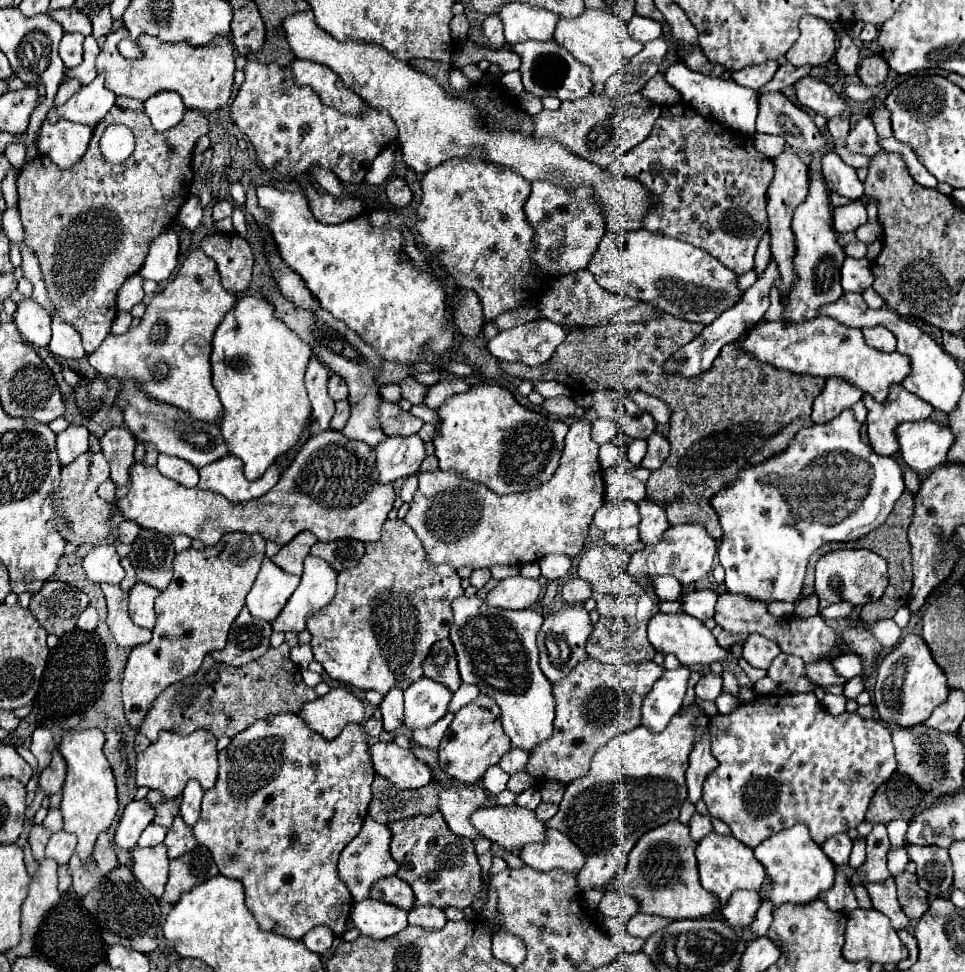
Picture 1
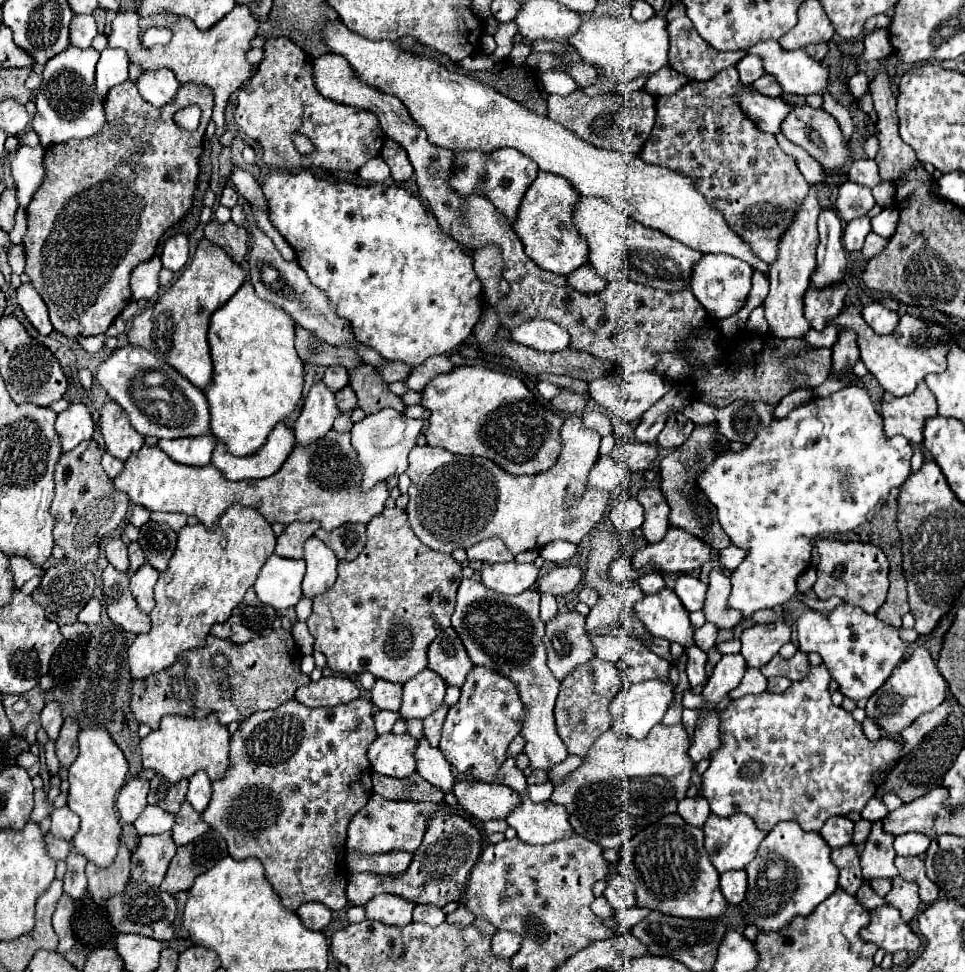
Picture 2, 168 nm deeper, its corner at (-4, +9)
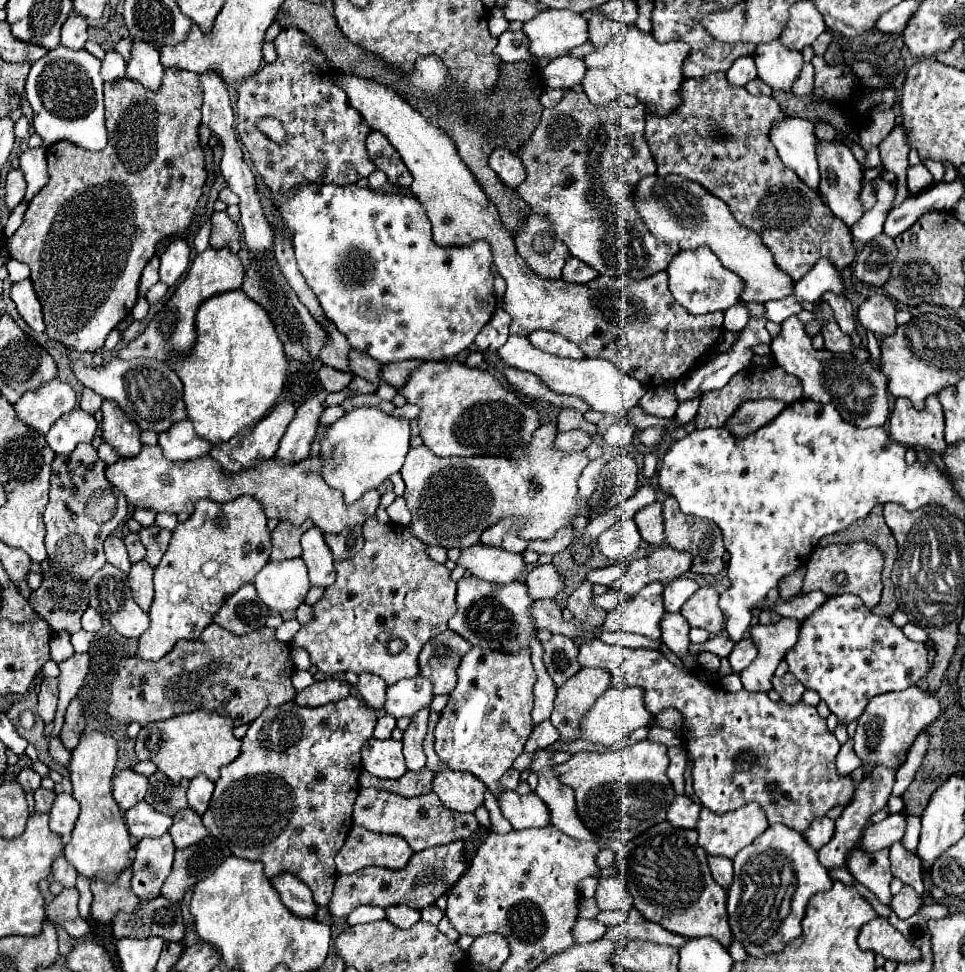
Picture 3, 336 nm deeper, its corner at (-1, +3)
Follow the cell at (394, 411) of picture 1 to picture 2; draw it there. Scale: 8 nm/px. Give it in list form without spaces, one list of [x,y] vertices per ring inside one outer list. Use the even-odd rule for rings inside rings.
[[[364,364],[362,368],[350,374],[350,386],[360,398],[358,404],[366,414],[376,414],[382,408],[394,408],[398,412],[406,410],[402,398],[390,392],[388,384],[382,380],[378,370],[370,364]]]

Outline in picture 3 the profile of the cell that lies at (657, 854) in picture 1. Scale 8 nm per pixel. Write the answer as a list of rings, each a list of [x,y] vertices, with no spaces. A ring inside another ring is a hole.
[[[669,822],[655,824],[627,842],[615,854],[613,866],[631,892],[633,906],[647,920],[685,938],[713,936],[725,948],[731,946],[731,928],[725,912],[727,892],[711,878],[707,852],[697,844],[695,830],[675,828]]]

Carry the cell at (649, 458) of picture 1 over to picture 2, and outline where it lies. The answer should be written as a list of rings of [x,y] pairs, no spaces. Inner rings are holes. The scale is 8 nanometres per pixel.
[[[634,442],[632,456],[626,460],[624,468],[628,468],[630,472],[642,472],[642,470],[648,470],[656,458],[658,458],[658,448],[654,444]]]

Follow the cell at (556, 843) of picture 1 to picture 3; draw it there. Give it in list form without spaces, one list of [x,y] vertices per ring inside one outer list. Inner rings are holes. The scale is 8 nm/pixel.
[[[501,792],[499,808],[515,830],[541,828],[549,824],[549,810],[535,794],[519,796],[517,792]]]

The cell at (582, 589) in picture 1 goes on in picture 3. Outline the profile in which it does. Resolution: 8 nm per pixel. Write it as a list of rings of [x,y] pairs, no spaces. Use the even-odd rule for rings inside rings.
[[[537,564],[525,580],[529,588],[529,596],[533,600],[555,598],[563,590],[563,578],[553,564]]]

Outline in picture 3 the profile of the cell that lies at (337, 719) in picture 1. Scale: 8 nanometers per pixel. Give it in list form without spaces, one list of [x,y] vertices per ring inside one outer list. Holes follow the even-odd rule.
[[[327,678],[313,682],[309,688],[297,692],[295,702],[301,706],[323,706],[327,702],[337,702],[349,696],[349,684],[337,678]]]

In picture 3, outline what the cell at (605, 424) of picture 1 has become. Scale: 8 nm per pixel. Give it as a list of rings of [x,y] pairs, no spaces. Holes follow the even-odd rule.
[[[573,430],[573,432],[563,432],[557,434],[553,446],[561,452],[577,452],[577,450],[585,450],[589,444],[593,442],[591,436],[583,434],[581,430]]]

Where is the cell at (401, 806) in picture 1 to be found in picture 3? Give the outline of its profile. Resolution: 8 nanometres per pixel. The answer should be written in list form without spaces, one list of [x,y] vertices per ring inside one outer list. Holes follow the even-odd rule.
[[[423,768],[423,770],[407,770],[401,778],[397,780],[383,780],[383,778],[377,778],[373,774],[369,774],[367,770],[363,770],[359,774],[359,784],[363,788],[377,788],[377,790],[391,790],[395,794],[403,794],[403,796],[419,796],[419,794],[425,794],[427,790],[433,790],[431,788],[431,778],[433,778],[433,772],[429,768]]]

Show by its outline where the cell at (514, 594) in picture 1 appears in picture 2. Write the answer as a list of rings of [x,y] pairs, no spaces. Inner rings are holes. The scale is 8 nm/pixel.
[[[484,564],[482,566],[482,582],[484,586],[506,594],[518,596],[520,592],[534,590],[540,578],[540,568],[536,564]]]

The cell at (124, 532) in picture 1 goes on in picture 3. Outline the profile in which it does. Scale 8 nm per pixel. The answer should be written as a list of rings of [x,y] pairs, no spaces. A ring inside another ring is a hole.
[[[137,508],[135,510],[135,514],[133,514],[133,518],[137,520],[137,522],[141,522],[141,526],[151,526],[153,522],[155,522],[155,512],[153,510],[143,510],[143,508]]]

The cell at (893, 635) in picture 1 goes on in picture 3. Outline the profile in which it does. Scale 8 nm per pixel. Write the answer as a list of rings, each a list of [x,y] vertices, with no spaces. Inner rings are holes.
[[[907,622],[901,630],[903,630],[903,634],[905,634],[907,638],[911,638],[911,640],[919,640],[919,642],[925,642],[925,640],[927,640],[927,632],[925,632],[923,628],[911,624],[911,622]]]

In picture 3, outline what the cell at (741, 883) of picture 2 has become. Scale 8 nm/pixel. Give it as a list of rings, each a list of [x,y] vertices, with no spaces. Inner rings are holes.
[[[709,854],[709,870],[711,870],[711,876],[713,880],[723,886],[725,890],[729,890],[731,886],[731,878],[733,878],[733,864],[729,858],[723,858],[723,856],[711,856]]]

